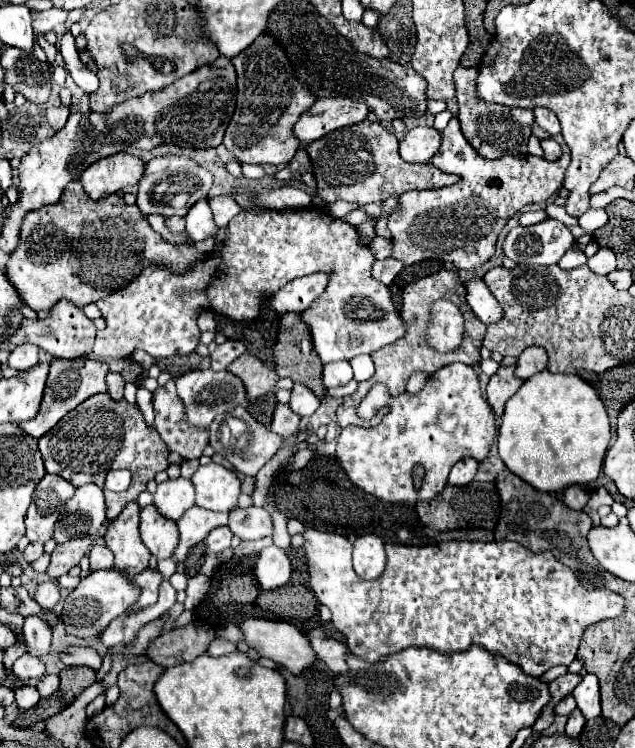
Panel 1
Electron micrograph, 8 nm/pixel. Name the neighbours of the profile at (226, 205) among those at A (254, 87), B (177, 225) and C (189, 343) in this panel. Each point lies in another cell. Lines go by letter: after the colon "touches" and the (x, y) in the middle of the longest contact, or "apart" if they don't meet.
A: apart
B: apart
C: touches (236, 215)

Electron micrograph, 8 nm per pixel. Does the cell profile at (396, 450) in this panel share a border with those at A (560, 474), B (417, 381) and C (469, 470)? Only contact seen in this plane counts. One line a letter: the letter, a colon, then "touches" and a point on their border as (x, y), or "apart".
A: touches (496, 430)
B: touches (419, 390)
C: touches (459, 461)

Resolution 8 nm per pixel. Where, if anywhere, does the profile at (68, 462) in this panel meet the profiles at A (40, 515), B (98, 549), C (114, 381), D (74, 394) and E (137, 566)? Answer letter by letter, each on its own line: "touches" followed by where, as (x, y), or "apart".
A: touches (62, 478)
B: apart
C: touches (113, 398)
D: touches (70, 411)
E: touches (122, 510)

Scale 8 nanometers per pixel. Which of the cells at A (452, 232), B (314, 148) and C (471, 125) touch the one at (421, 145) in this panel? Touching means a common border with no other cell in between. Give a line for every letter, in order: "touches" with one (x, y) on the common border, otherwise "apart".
A: touches (438, 147)
B: touches (407, 160)
C: apart

